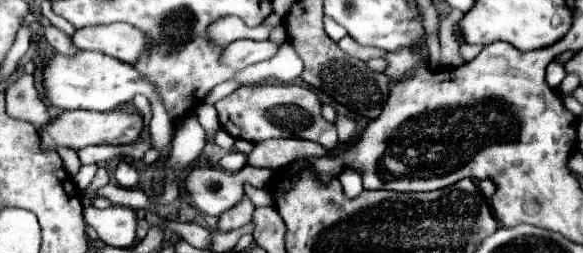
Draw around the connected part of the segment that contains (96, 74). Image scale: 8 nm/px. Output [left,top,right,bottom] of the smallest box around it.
[42,50,174,160]

